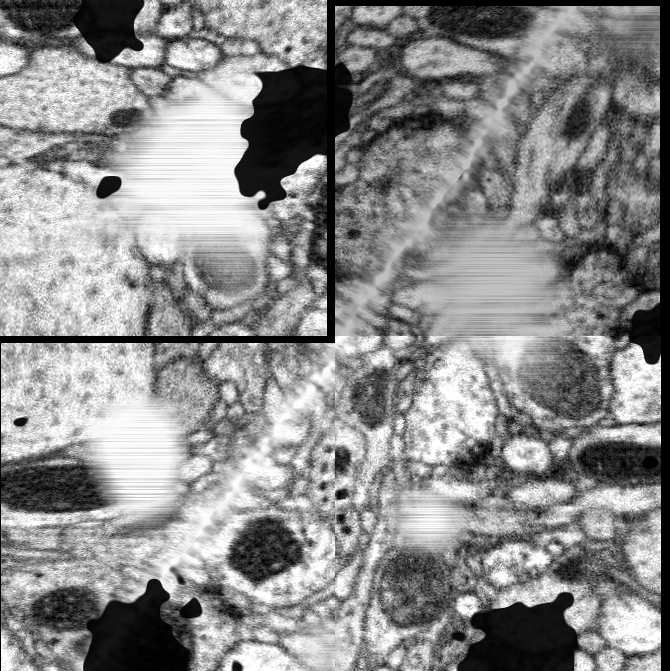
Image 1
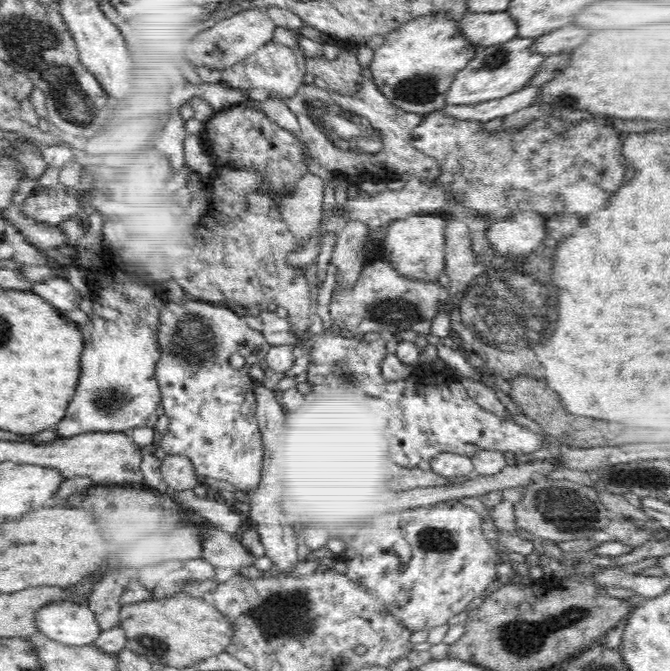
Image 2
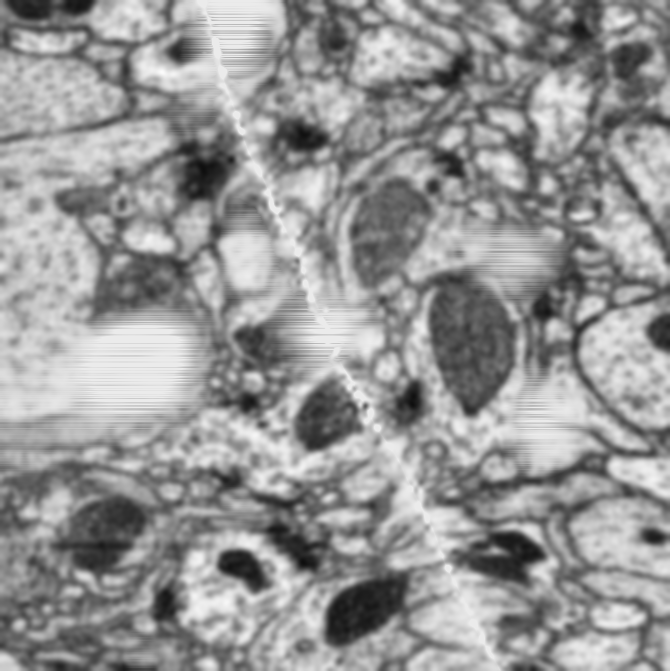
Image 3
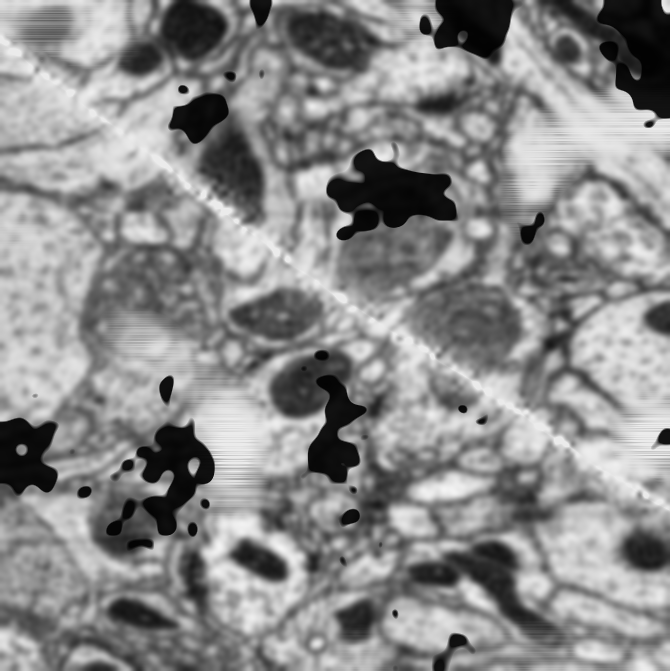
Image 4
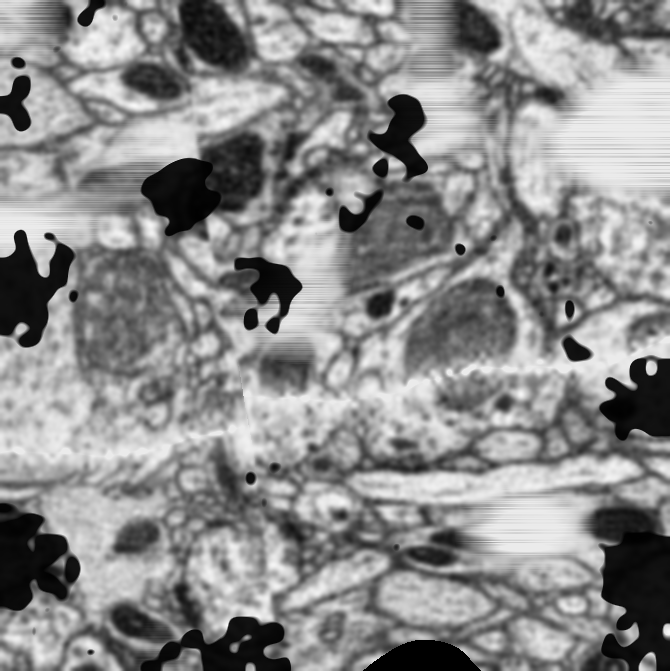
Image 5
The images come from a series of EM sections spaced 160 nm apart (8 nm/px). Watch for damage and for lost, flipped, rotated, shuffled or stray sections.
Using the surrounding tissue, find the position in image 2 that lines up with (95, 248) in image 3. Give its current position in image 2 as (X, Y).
(581, 251)

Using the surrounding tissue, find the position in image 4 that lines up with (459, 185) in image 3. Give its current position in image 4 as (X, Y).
(466, 208)

